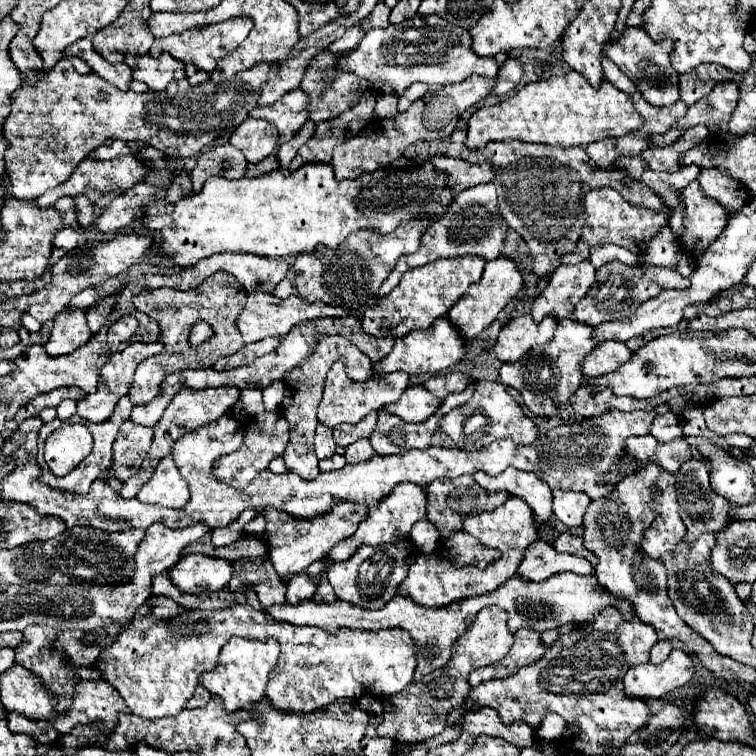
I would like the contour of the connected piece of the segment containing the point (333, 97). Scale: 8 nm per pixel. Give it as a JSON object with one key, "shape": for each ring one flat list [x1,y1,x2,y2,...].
{"shape":[[321,50,317,56,311,58,309,66,303,72,299,88,309,96,309,120,323,122,323,120,333,120,345,110,349,110,357,98,369,88,369,82,359,78,357,74,341,70,337,64,345,54,333,54,331,50]]}

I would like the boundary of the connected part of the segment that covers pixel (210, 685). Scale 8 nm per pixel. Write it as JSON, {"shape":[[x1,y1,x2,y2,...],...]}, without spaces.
{"shape":[[231,638,225,644,225,650,221,650,221,654,219,654,217,670,213,670,209,674,201,674,199,682,211,694,215,694,223,700,225,710,229,710,229,712,243,710,249,704,259,702,265,696,265,688,269,682,267,676,273,670,277,656,279,656,279,646,277,646,277,640,273,640,273,638,267,638,267,640]]}

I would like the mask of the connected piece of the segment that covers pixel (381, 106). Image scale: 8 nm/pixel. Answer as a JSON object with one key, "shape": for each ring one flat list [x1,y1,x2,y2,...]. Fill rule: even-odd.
{"shape":[[381,96,375,106,375,116,377,118,391,118,397,114,397,98,395,96]]}

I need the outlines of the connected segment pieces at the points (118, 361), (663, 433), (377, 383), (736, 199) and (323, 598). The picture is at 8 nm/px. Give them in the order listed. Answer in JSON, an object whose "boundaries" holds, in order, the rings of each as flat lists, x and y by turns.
{"boundaries":[[[129,342,127,348,115,352,107,362,105,366,101,368,99,372,99,386,97,386,97,392,95,394,89,394,87,398,79,400,77,402,77,414,89,422,105,422,111,414,113,414,113,408,115,404,119,402,121,396,127,394,129,386,133,384,133,374,135,374,135,368,139,362,147,360,149,356,157,354,161,350,161,344,147,344,147,342]],[[665,412,653,420,651,436,655,436,659,442,671,442,673,438,683,436,683,426,673,412]],[[339,360,331,366,331,370,327,374,327,380,325,380,323,400,317,408,319,422,325,424,325,426,331,426,331,428,335,428,337,424,343,424,343,422,355,424,361,418,365,418,369,412,379,410,389,402,397,402,397,398,403,394,405,386,409,386,409,374,405,374,405,372,393,372,393,374,385,374,385,376,371,376,365,382,353,382,345,374,345,364]],[[705,168,699,174,699,186,709,196,715,198,727,212,745,206,745,200,751,198,751,192,745,184,731,176,715,176,715,168]],[[325,578,321,580,321,586,317,588,317,594,313,596,313,602,317,602,317,604,331,604,331,602,335,602,337,600,337,596,333,594,333,588,329,586,329,582,325,582]]]}

